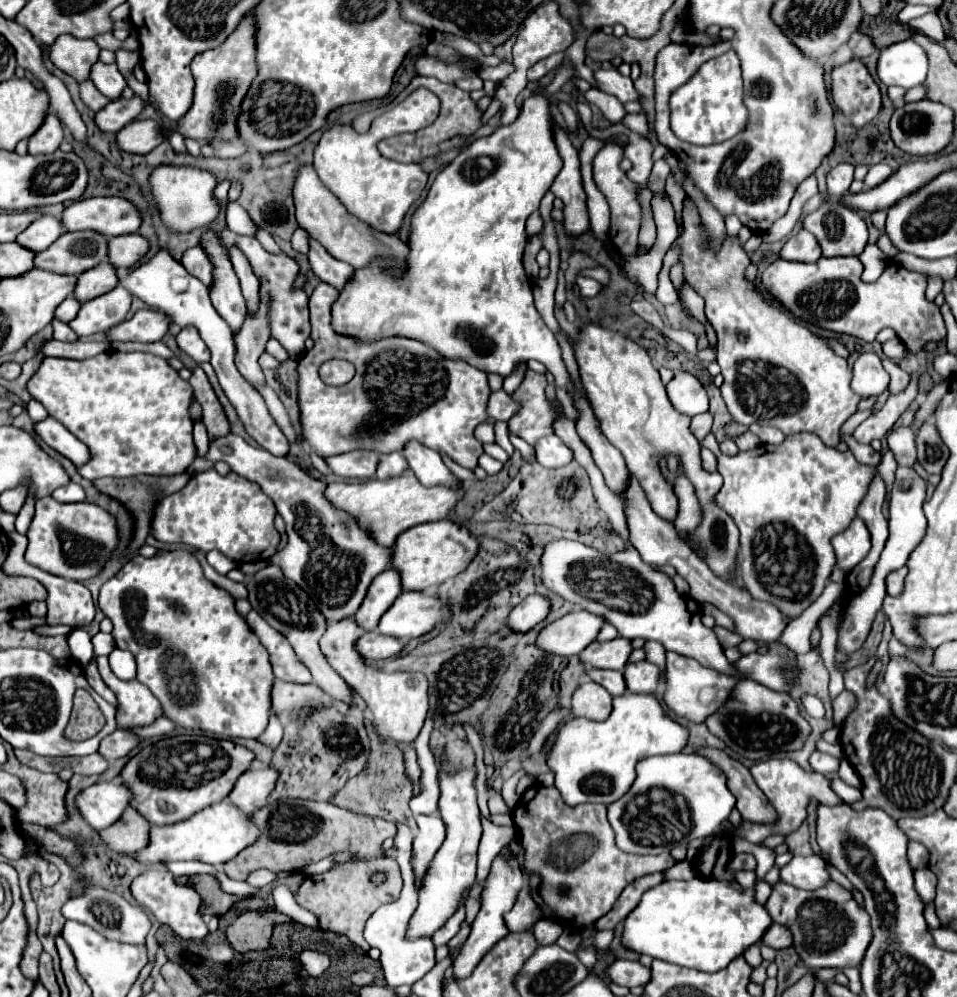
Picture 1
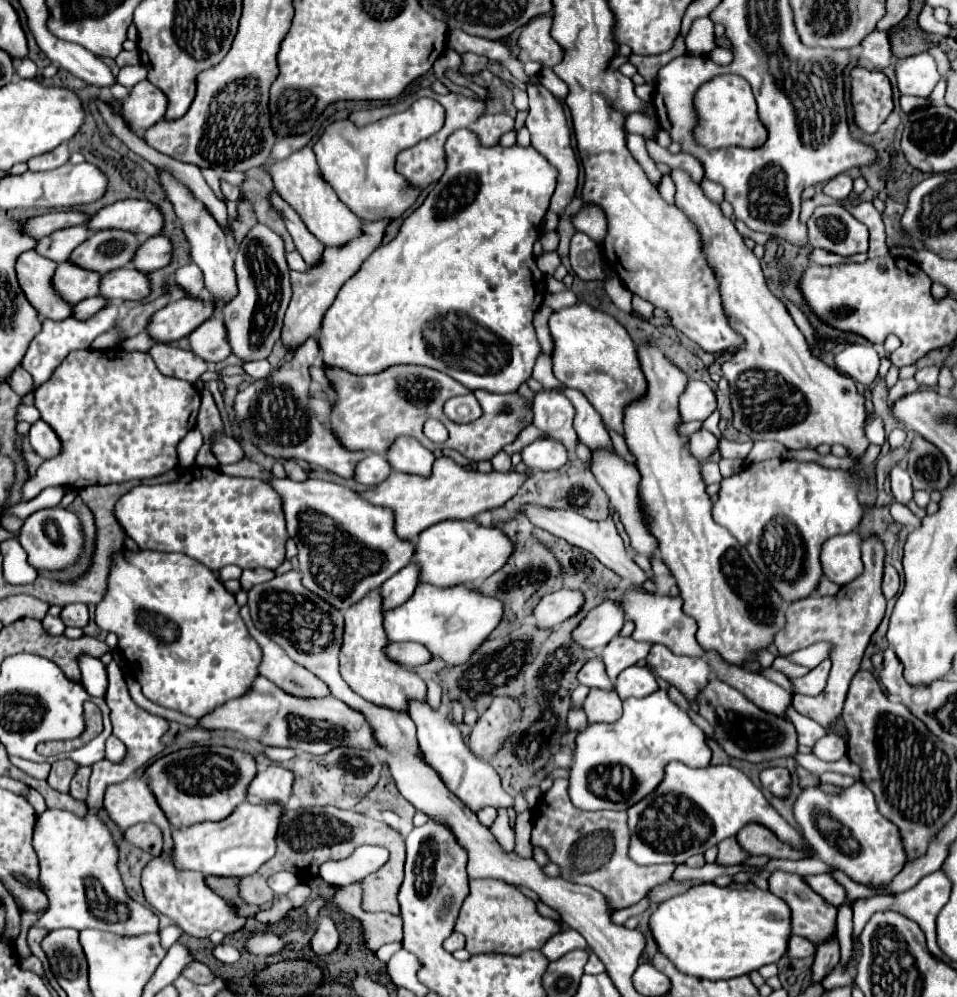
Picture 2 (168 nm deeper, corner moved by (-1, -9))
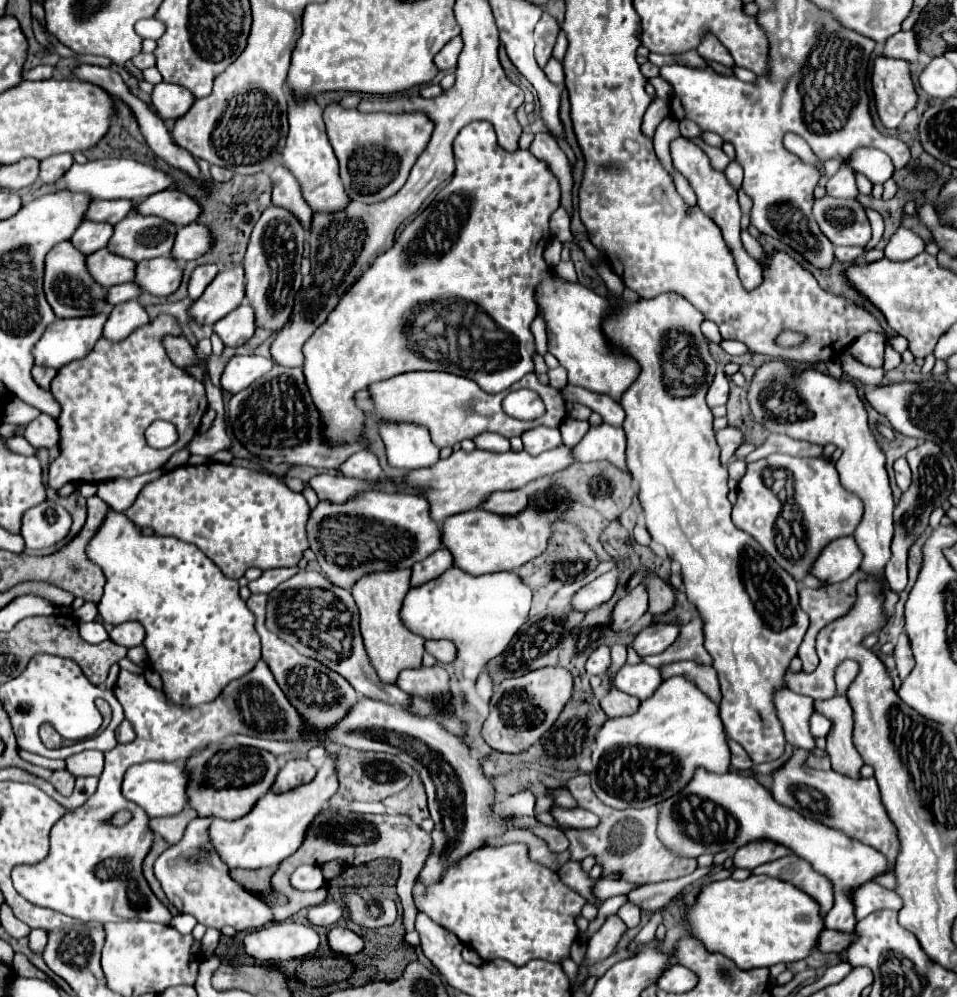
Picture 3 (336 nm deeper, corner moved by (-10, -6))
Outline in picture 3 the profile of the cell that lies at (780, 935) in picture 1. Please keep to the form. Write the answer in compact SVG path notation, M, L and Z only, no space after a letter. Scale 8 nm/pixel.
M823 930L819 936L819 944L817 948L821 952L835 952L841 954L849 948L849 944L853 944L853 940L857 940L857 932L837 932L837 930Z

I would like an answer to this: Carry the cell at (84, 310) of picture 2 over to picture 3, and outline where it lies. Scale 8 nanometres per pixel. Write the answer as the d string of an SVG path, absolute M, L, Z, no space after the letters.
M129 282L129 284L117 284L113 288L109 288L109 294L107 294L107 302L111 306L115 304L121 304L121 302L127 302L131 298L137 298L141 294L141 288L137 288L135 282Z

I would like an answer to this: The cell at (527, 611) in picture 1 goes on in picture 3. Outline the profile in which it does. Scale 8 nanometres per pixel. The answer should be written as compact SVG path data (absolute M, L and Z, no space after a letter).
M613 568L601 576L597 576L591 584L587 584L585 588L581 588L575 596L573 596L573 608L575 610L583 610L589 612L591 608L607 602L617 588L617 580L619 580L619 570Z

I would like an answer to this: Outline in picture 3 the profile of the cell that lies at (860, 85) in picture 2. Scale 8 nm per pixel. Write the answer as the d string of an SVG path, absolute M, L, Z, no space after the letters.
M879 56L873 66L871 82L873 82L873 94L879 118L885 128L895 130L901 124L903 116L917 104L917 98L901 98L899 102L895 98L895 108L893 108L893 94L917 94L911 80L909 62Z

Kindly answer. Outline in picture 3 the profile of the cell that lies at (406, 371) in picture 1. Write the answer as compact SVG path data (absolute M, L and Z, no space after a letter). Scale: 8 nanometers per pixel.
M405 372L405 374L399 374L389 380L373 384L369 388L369 392L371 392L375 408L377 408L377 418L391 420L391 422L423 424L429 428L433 444L437 448L445 448L445 446L453 448L461 440L475 438L477 434L483 434L485 430L501 434L505 438L511 438L511 436L521 436L525 430L541 426L541 424L549 426L549 428L557 428L563 422L565 400L563 400L561 390L555 390L549 384L541 384L533 372L523 376L517 384L513 384L513 390L519 390L519 388L529 388L533 392L543 394L545 414L541 418L535 418L529 422L515 420L515 418L507 416L501 408L501 402L509 394L509 390L503 390L499 394L487 394L473 380L455 376L449 372Z

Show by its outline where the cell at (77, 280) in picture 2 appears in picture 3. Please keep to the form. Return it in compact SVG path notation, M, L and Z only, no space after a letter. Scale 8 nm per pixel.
M107 248L97 250L91 256L87 256L87 268L89 268L91 276L103 288L111 288L111 286L123 284L123 282L133 282L135 266L137 264L133 260L125 260L113 252L109 252Z

